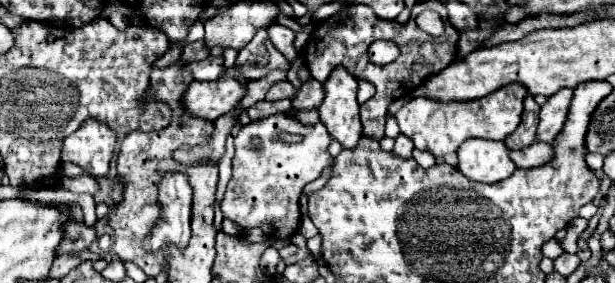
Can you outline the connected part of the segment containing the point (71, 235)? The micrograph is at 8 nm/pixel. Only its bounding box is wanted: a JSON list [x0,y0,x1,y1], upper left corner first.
[58,204,96,252]

